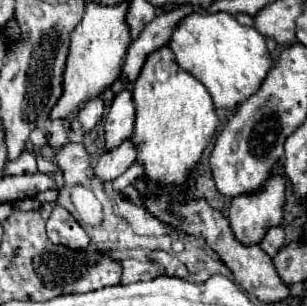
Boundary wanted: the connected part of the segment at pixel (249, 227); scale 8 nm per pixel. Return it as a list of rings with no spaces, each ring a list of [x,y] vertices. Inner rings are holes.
[[[273,173],[259,193],[231,199],[229,223],[243,245],[259,243],[267,229],[281,225],[287,191],[285,183],[287,177],[283,173]]]

